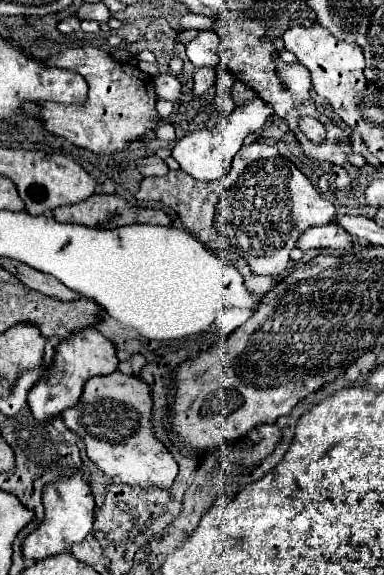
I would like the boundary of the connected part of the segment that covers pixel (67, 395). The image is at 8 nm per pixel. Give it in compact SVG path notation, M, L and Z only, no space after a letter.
M78 328L54 350L54 364L28 392L28 406L36 420L50 420L52 416L60 416L62 410L72 408L78 402L88 378L112 374L118 366L114 344L108 338L104 338L96 328Z

